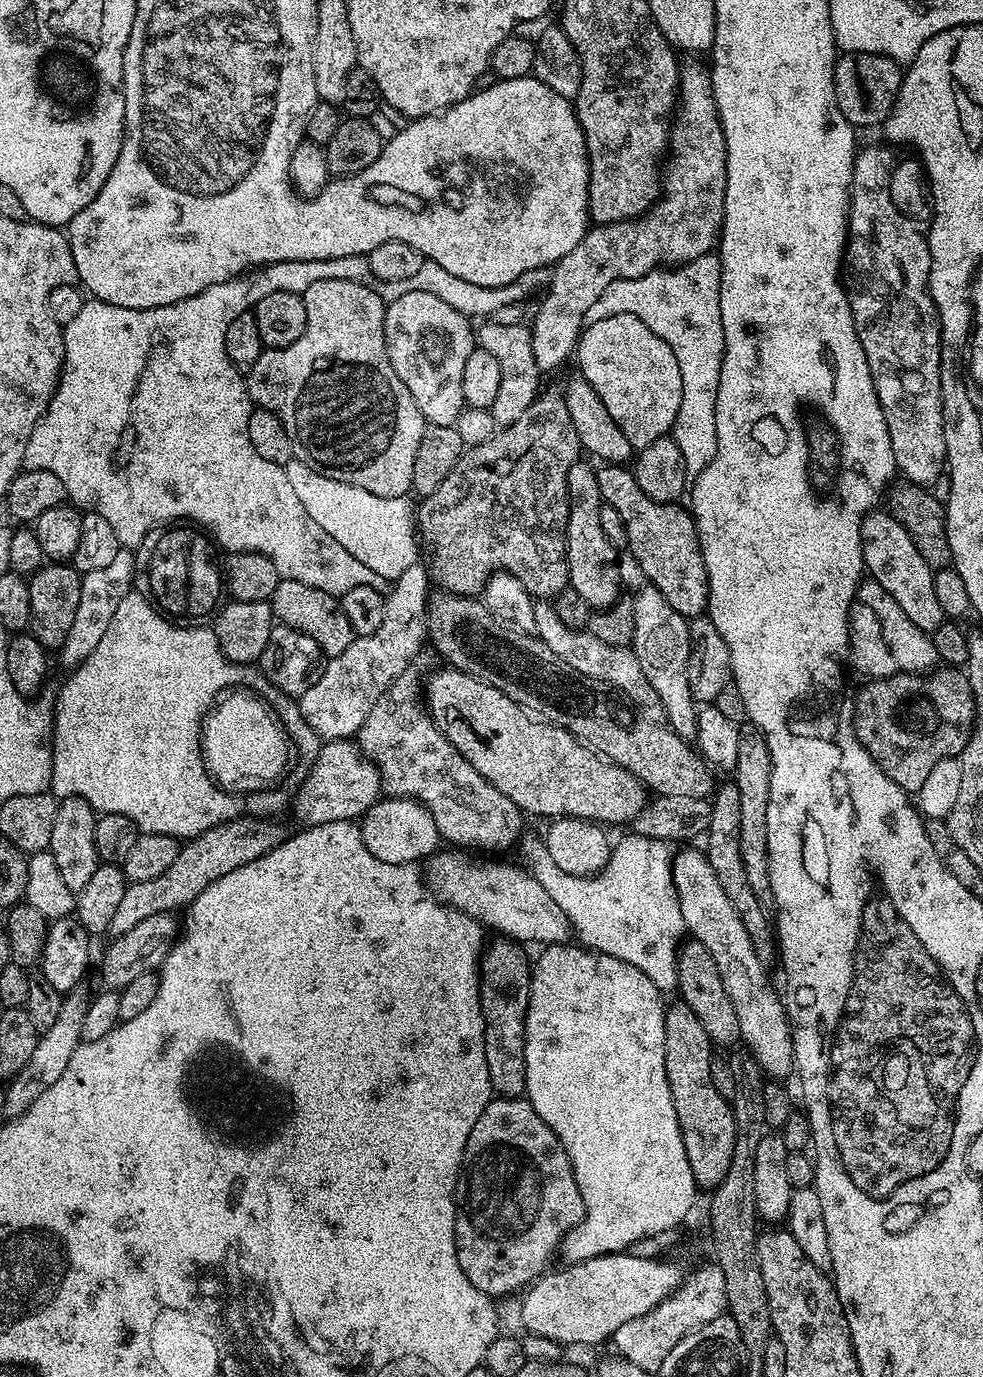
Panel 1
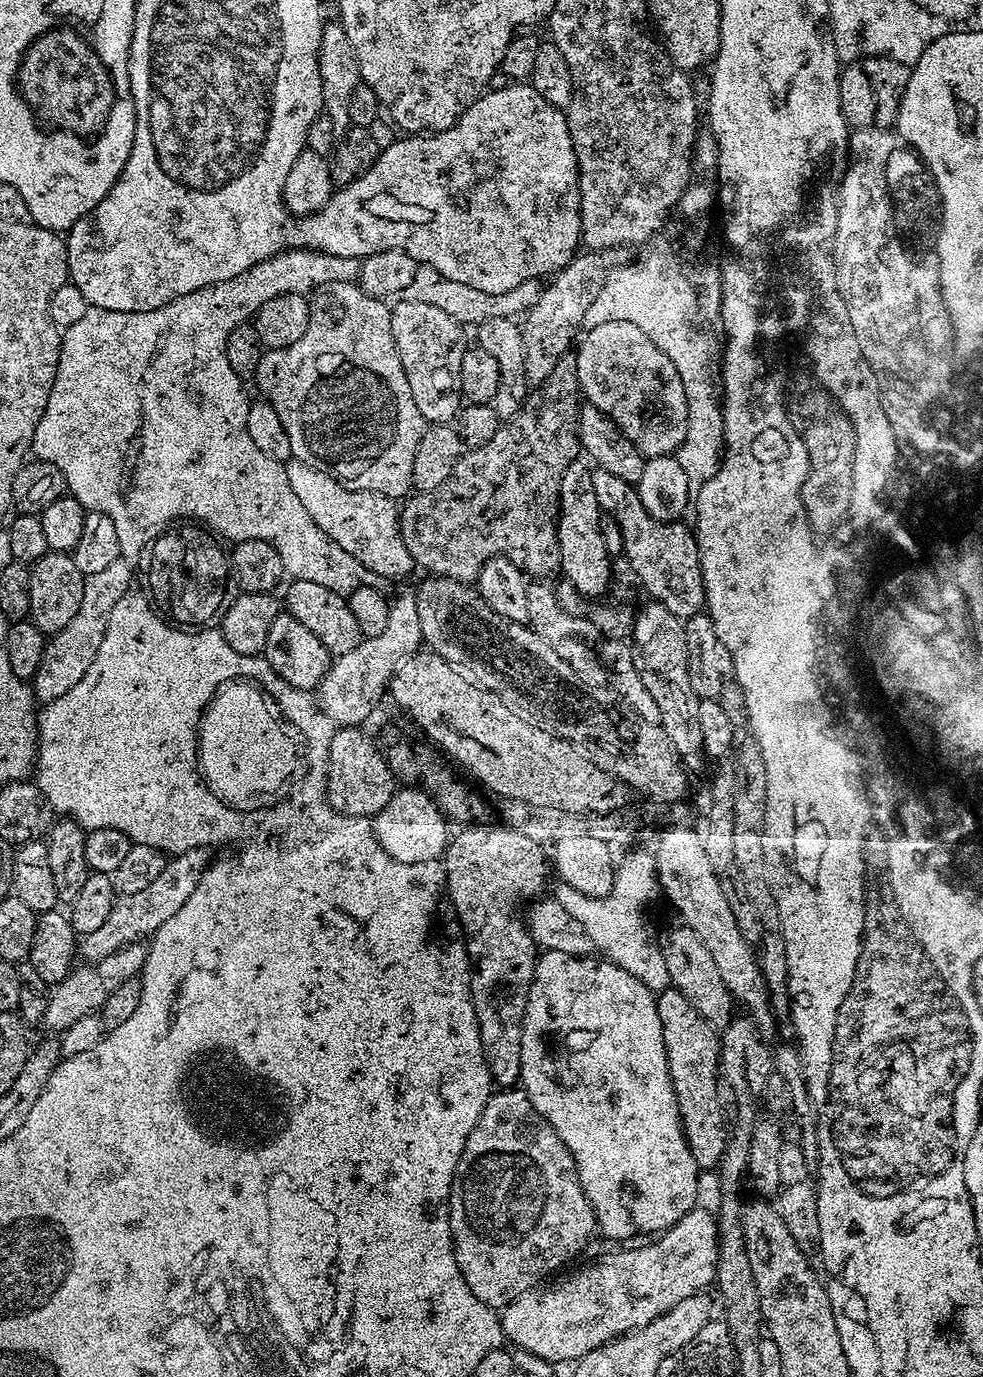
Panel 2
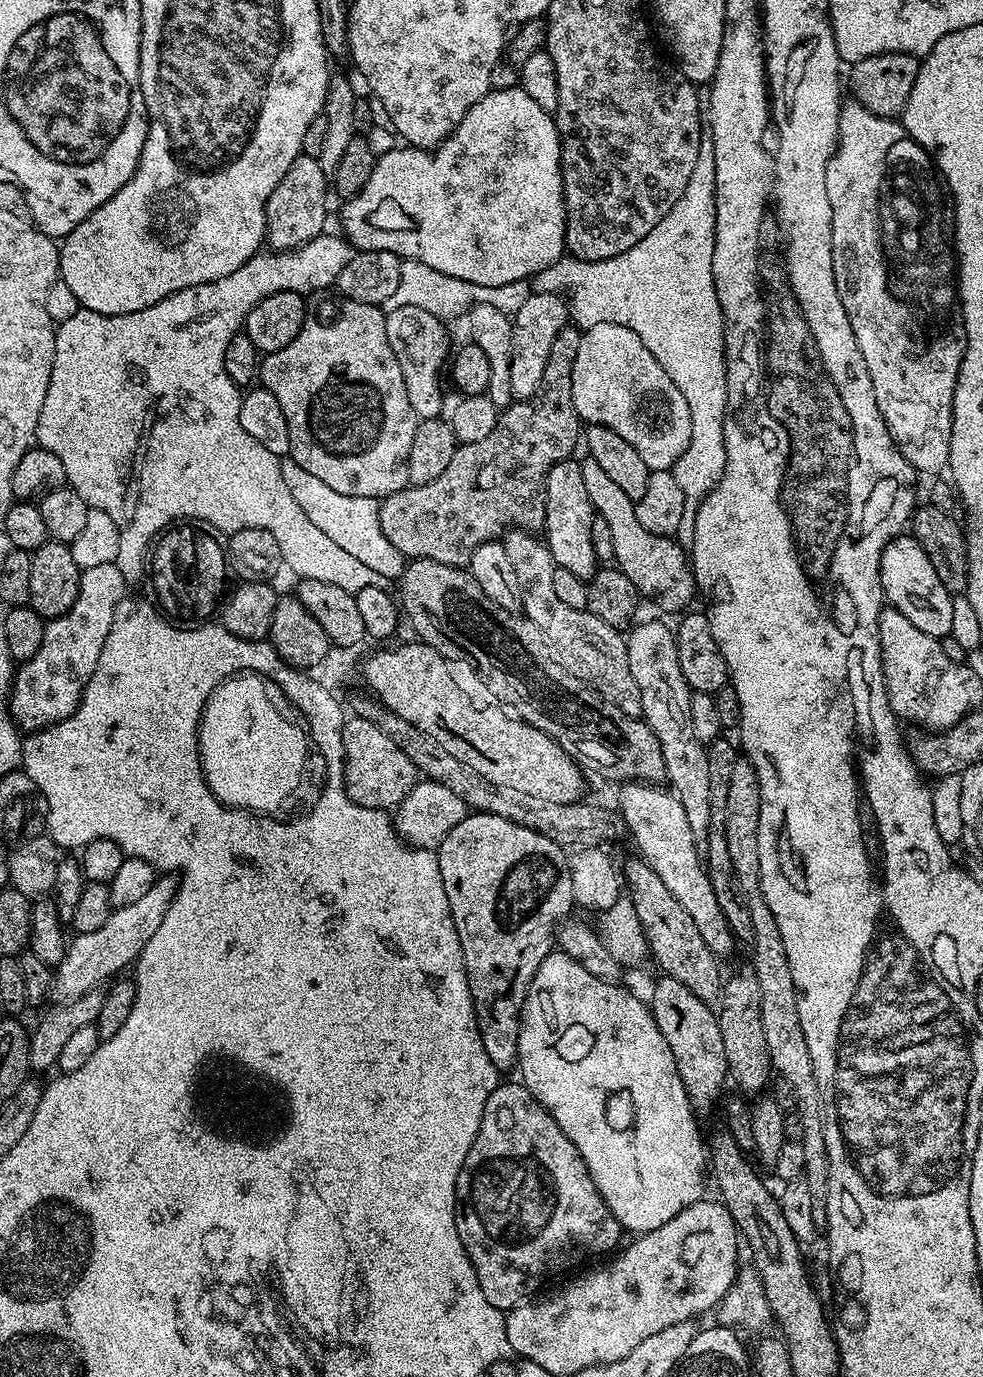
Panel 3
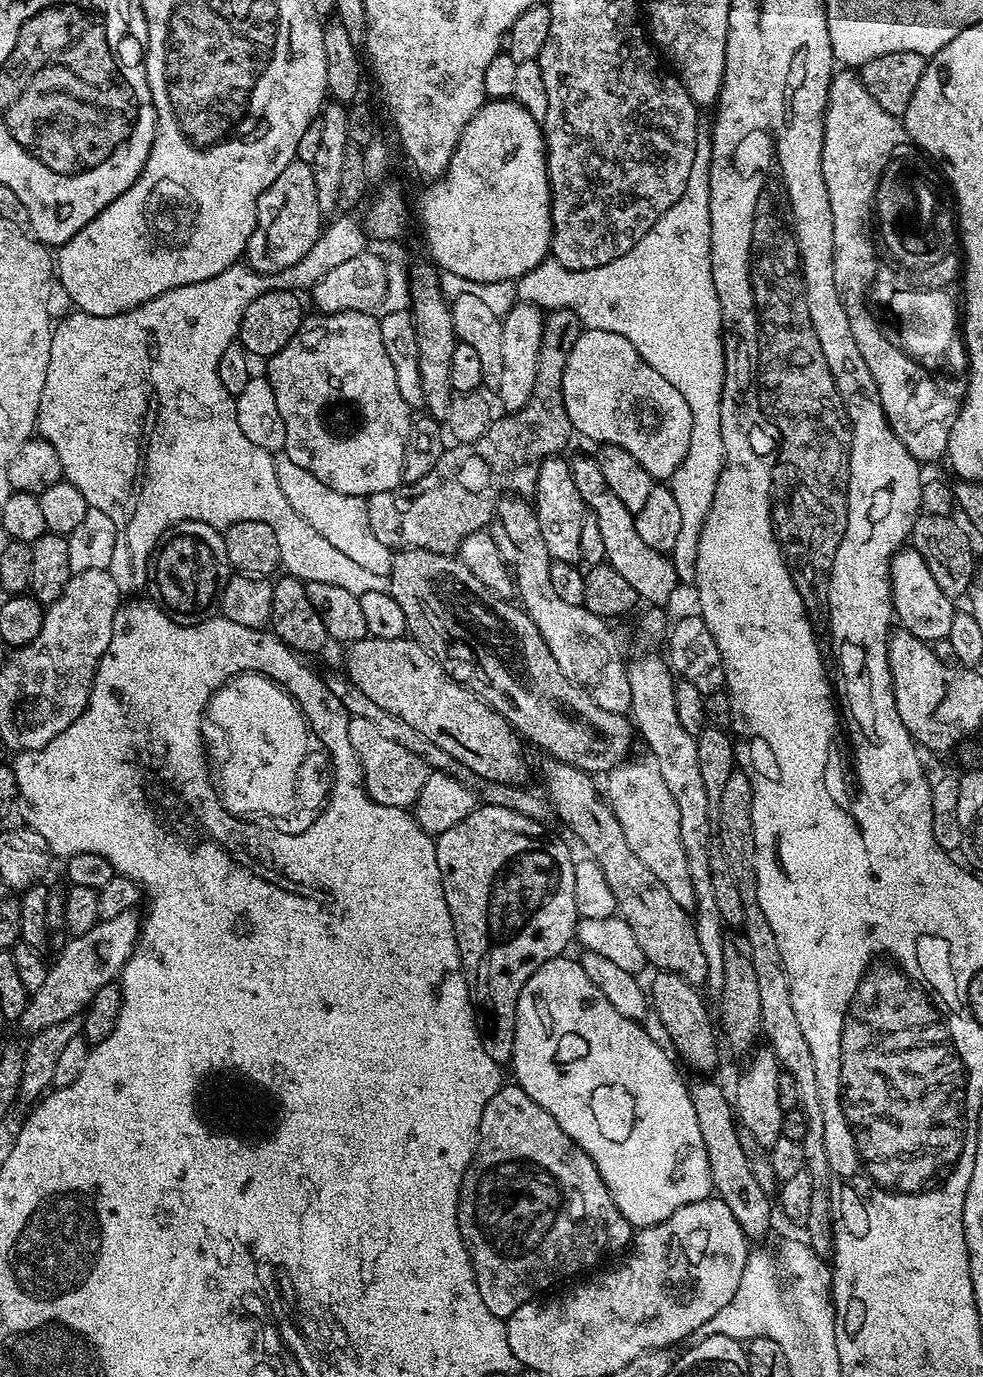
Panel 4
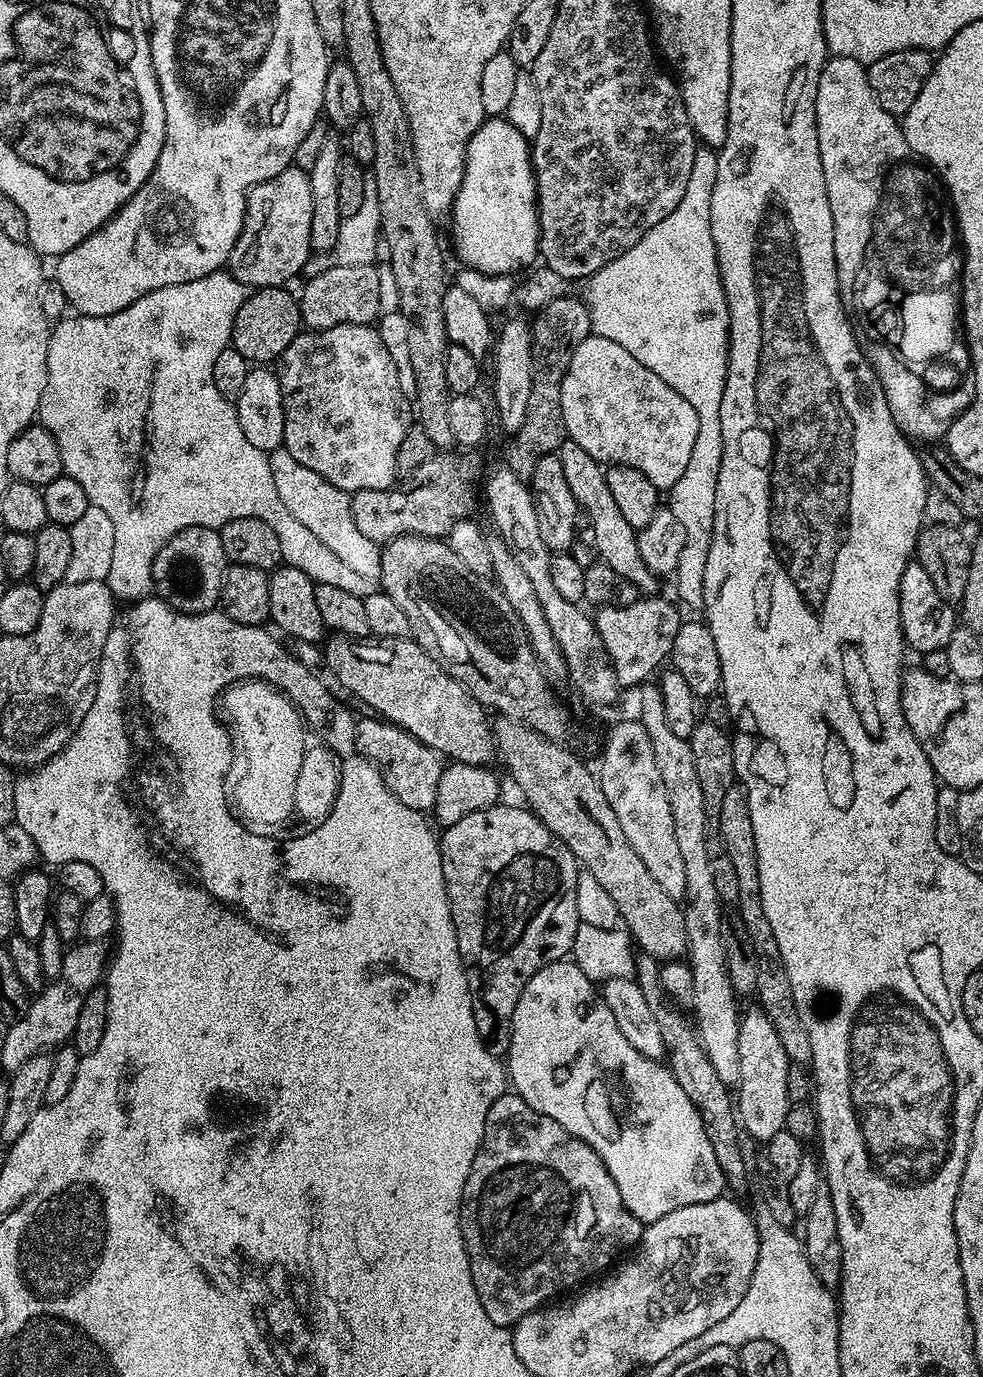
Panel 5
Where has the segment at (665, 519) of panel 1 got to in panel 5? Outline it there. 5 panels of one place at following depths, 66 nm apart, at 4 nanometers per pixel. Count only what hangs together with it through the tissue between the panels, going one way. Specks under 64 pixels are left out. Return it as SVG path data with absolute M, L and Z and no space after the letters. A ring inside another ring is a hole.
M565 439L560 445L558 455L562 462L564 477L570 486L570 494L574 494L579 511L583 519L584 516L588 519L587 527L594 534L597 557L606 566L610 566L610 570L622 574L626 582L634 582L634 586L641 594L655 593L658 577L648 569L646 562L642 562L642 554L638 554L637 529L632 528L630 522L626 522L626 518L622 518L618 505L614 503L614 497L610 494L610 486L606 486L605 465L590 458L590 454L586 454L586 450L578 446L578 442L570 439Z

